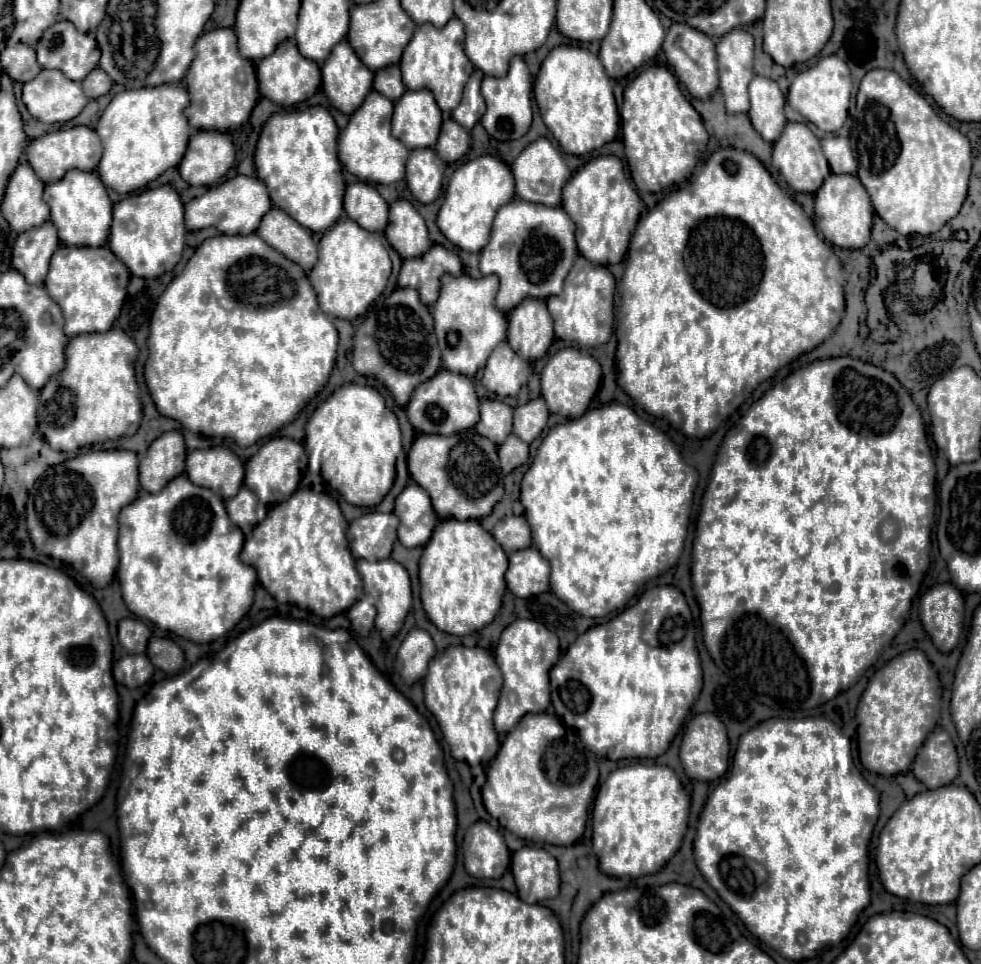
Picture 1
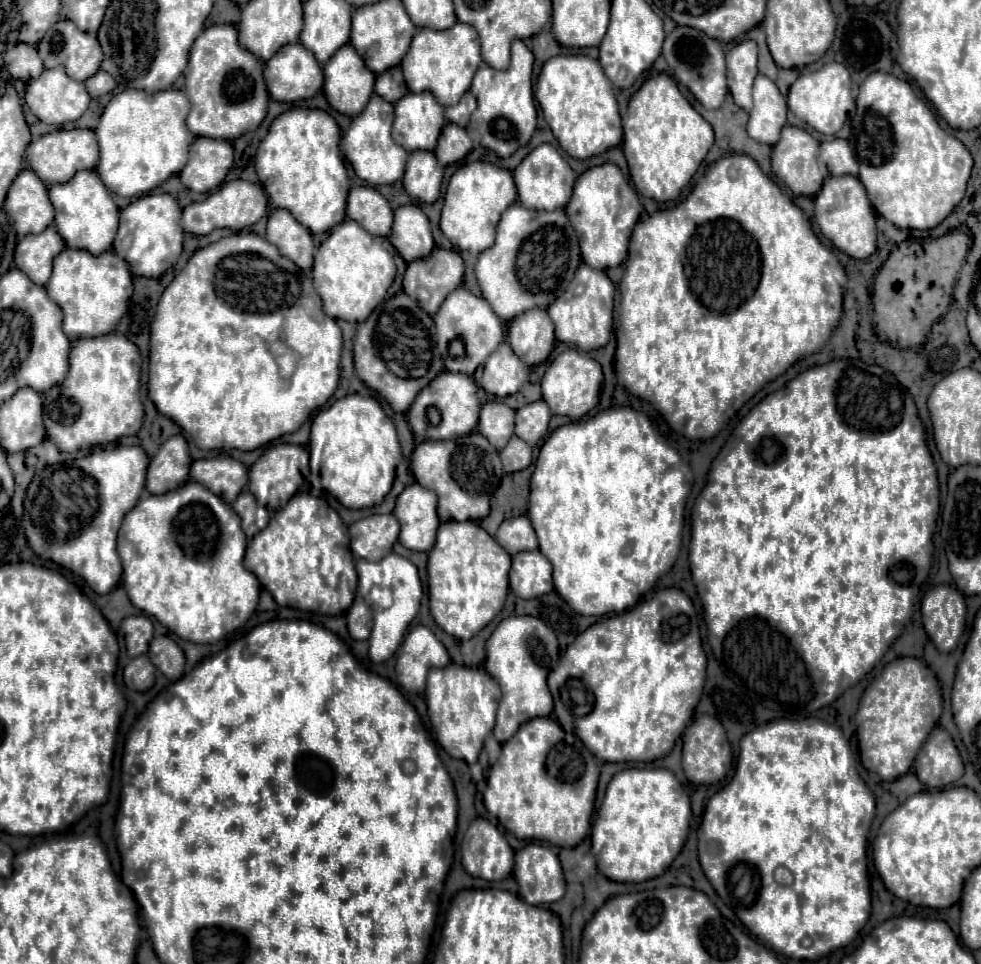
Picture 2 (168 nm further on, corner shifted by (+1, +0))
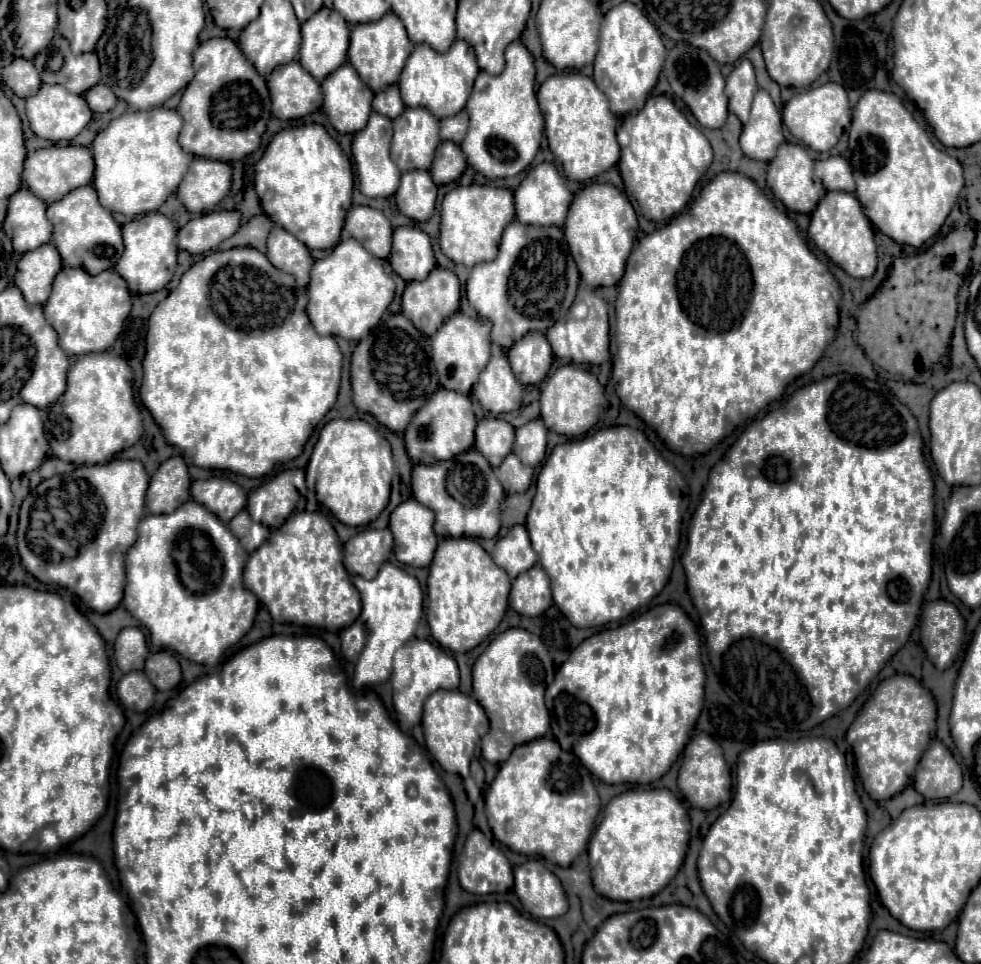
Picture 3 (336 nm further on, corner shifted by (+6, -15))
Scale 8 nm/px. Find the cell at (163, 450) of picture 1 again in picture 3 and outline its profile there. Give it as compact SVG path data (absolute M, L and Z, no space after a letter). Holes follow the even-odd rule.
M172 456L158 466L154 472L148 492L146 506L152 514L168 514L174 512L184 500L188 500L190 476L182 456Z

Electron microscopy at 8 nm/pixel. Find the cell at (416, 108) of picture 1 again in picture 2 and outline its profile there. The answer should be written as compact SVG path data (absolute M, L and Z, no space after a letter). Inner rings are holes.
M429 91L407 93L395 103L393 141L409 153L419 149L433 151L445 125L443 109Z

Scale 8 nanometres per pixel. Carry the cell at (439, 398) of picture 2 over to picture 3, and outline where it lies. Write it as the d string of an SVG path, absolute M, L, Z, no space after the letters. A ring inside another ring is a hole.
M440 388L412 416L404 432L406 452L414 464L434 464L436 460L450 460L452 456L474 446L474 428L476 428L476 416L472 412L472 402L468 394Z

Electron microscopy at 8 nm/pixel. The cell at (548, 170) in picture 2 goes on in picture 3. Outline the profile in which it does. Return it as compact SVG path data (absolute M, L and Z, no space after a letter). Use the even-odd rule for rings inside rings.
M542 162L530 168L526 178L520 182L520 186L514 190L514 204L516 204L516 220L522 224L532 226L564 226L568 206L572 202L572 192L566 188L560 172L552 162Z

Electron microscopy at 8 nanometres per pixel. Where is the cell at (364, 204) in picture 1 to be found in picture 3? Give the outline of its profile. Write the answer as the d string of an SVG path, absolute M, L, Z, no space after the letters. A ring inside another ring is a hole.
M352 206L346 214L344 230L376 258L388 258L392 248L390 220L376 208Z

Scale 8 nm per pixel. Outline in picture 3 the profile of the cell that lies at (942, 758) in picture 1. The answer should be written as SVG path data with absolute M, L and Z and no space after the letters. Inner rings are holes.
M932 740L924 752L914 774L914 788L928 800L944 800L962 788L962 770L940 740Z

